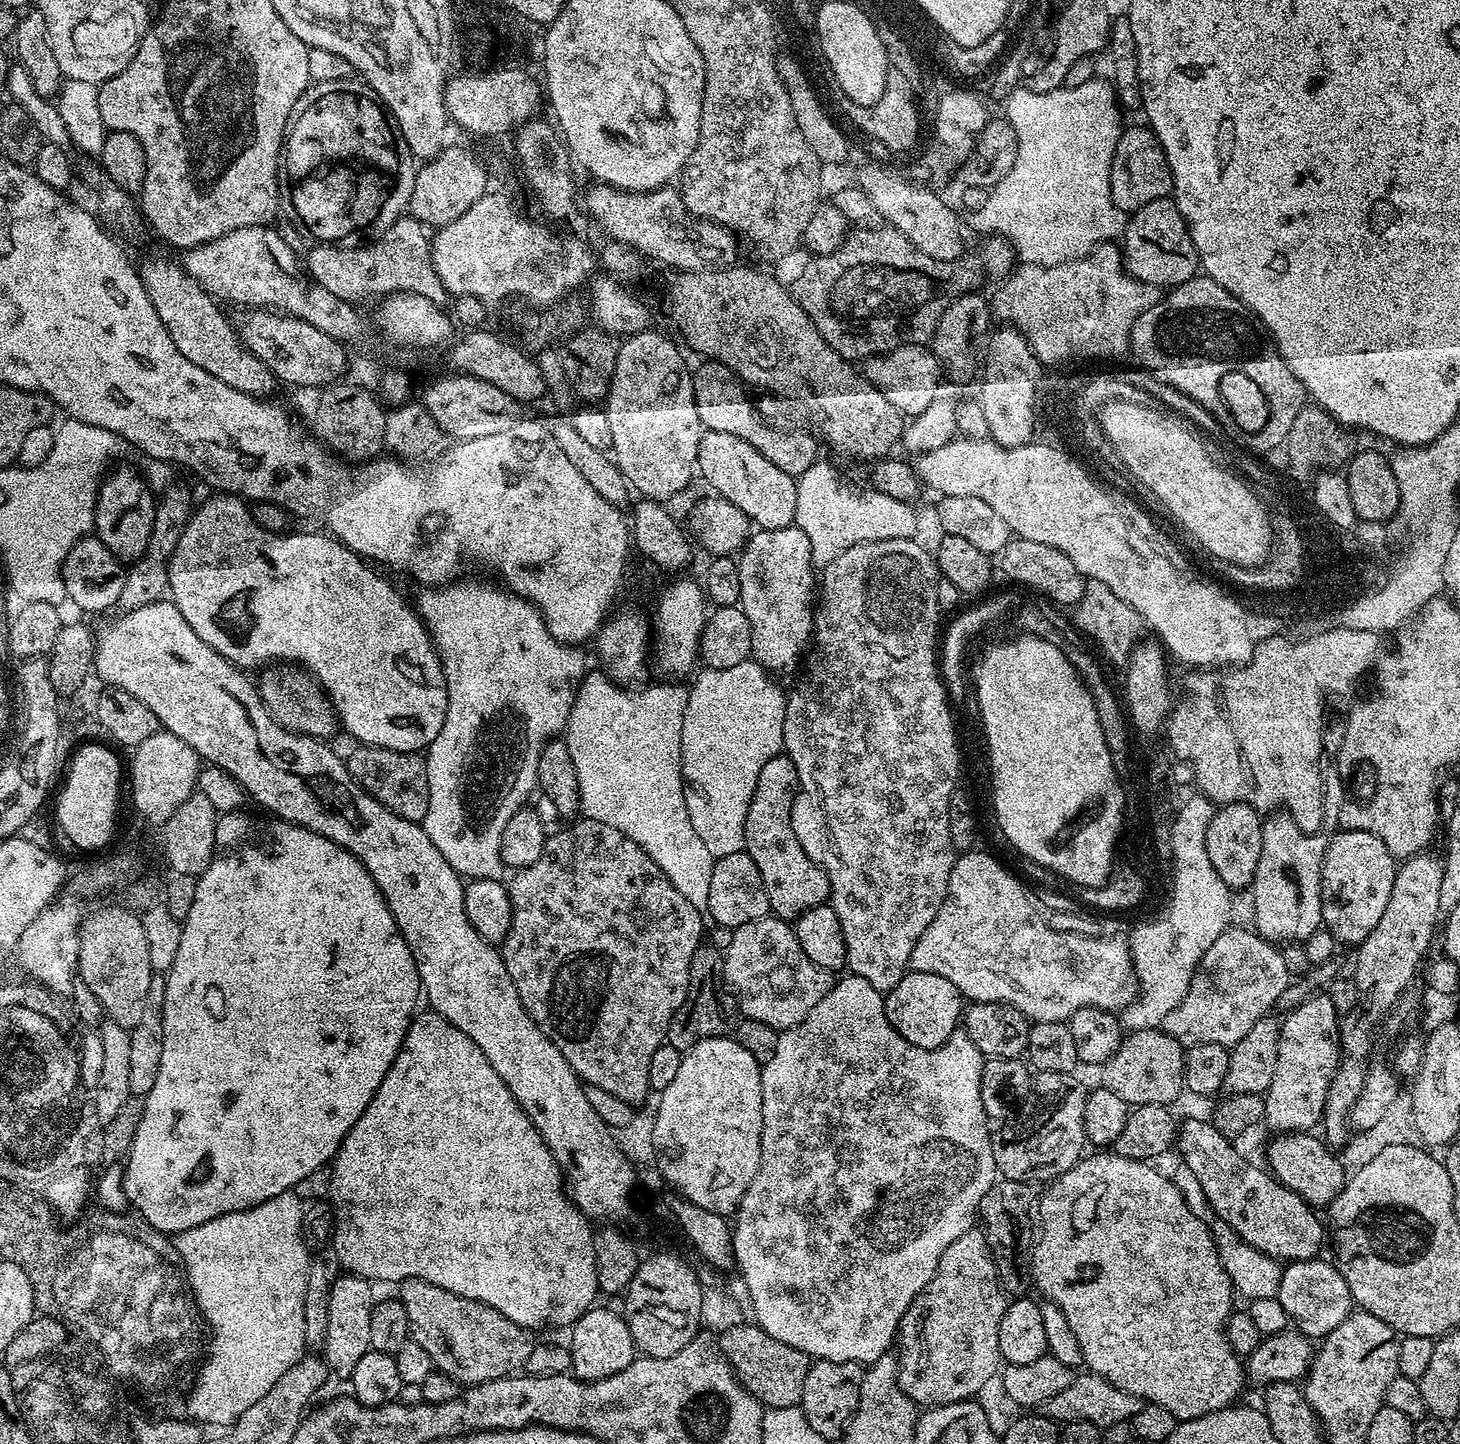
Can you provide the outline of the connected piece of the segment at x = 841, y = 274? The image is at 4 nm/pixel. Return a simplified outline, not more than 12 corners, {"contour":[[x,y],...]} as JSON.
{"contour":[[856,230],[790,291],[843,360],[927,345],[950,302],[1011,276],[995,234],[942,262]]}

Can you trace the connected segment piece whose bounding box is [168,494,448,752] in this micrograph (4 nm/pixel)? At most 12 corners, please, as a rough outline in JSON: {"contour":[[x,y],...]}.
{"contour":[[236,494],[168,590],[241,670],[303,666],[361,745],[420,752],[448,679],[420,613]]}

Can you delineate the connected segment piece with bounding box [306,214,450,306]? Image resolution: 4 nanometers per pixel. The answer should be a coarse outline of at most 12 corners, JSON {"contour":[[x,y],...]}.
{"contour":[[425,225],[317,243],[307,275],[350,304],[396,292],[449,303]]}

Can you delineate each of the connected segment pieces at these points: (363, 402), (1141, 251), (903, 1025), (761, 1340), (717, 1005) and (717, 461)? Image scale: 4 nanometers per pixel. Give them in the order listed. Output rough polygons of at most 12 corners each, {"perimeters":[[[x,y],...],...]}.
{"perimeters":[[[331,385],[313,437],[364,464],[385,449],[387,411],[369,390]],[[1175,200],[1127,217],[1124,268],[1171,290],[1200,259]],[[905,971],[884,996],[906,1042],[940,1048],[962,1024],[958,986]],[[755,1322],[721,1331],[736,1379],[765,1409],[799,1405],[810,1358]],[[721,949],[690,958],[686,998],[666,1043],[683,1054],[731,1037],[738,1016],[726,996]],[[705,431],[696,467],[757,529],[795,525],[796,480],[734,434]]]}

